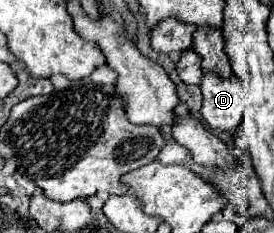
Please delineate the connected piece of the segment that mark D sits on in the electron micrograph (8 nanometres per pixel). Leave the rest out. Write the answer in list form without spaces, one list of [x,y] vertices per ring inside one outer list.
[[[205,73],[201,81],[203,107],[201,117],[213,131],[237,135],[245,111],[247,85],[239,77],[219,79],[215,73]]]

